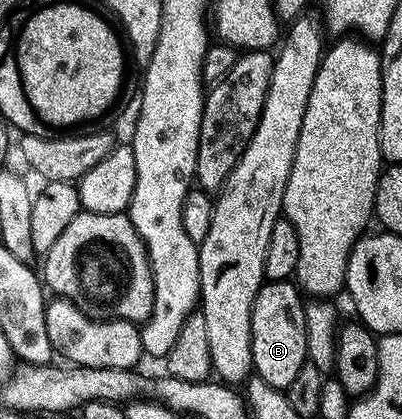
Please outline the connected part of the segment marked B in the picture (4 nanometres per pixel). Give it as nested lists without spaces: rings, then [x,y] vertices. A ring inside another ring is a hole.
[[[264,281],[251,306],[251,364],[254,373],[274,389],[284,391],[308,362],[305,298],[294,281]]]

